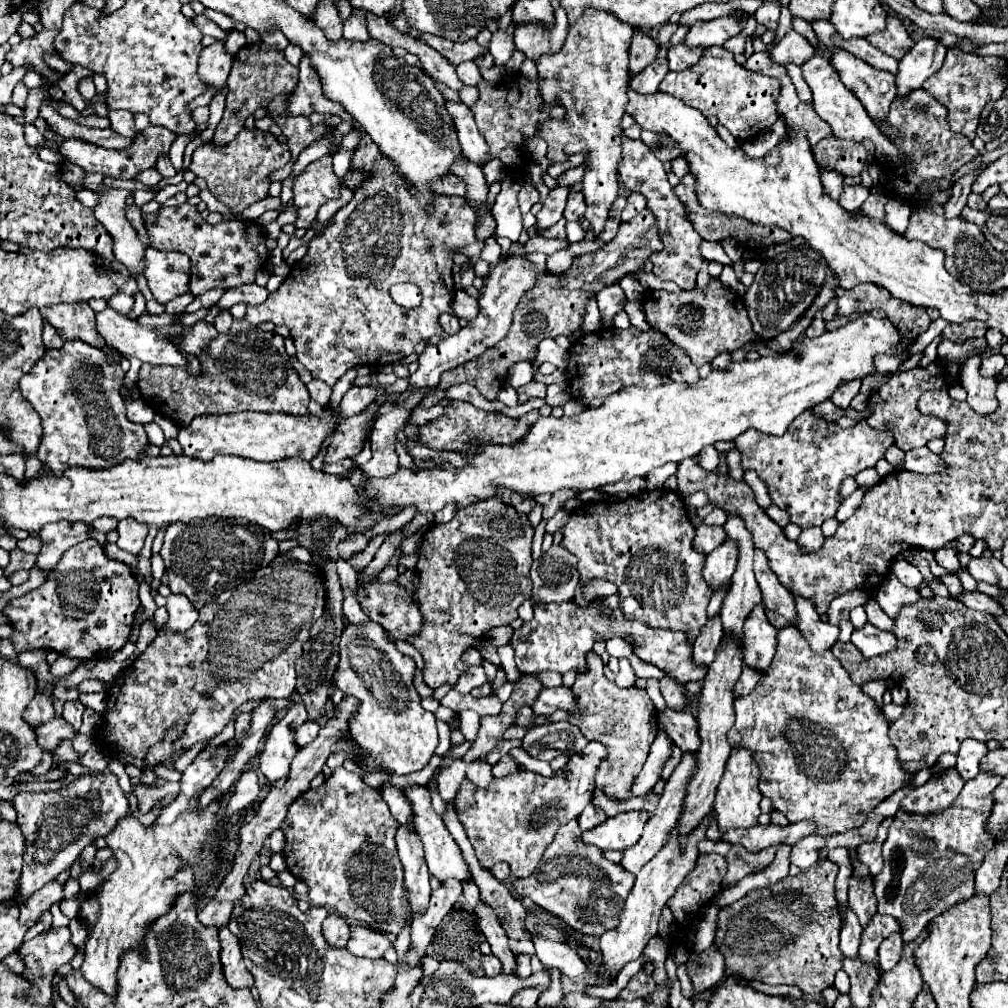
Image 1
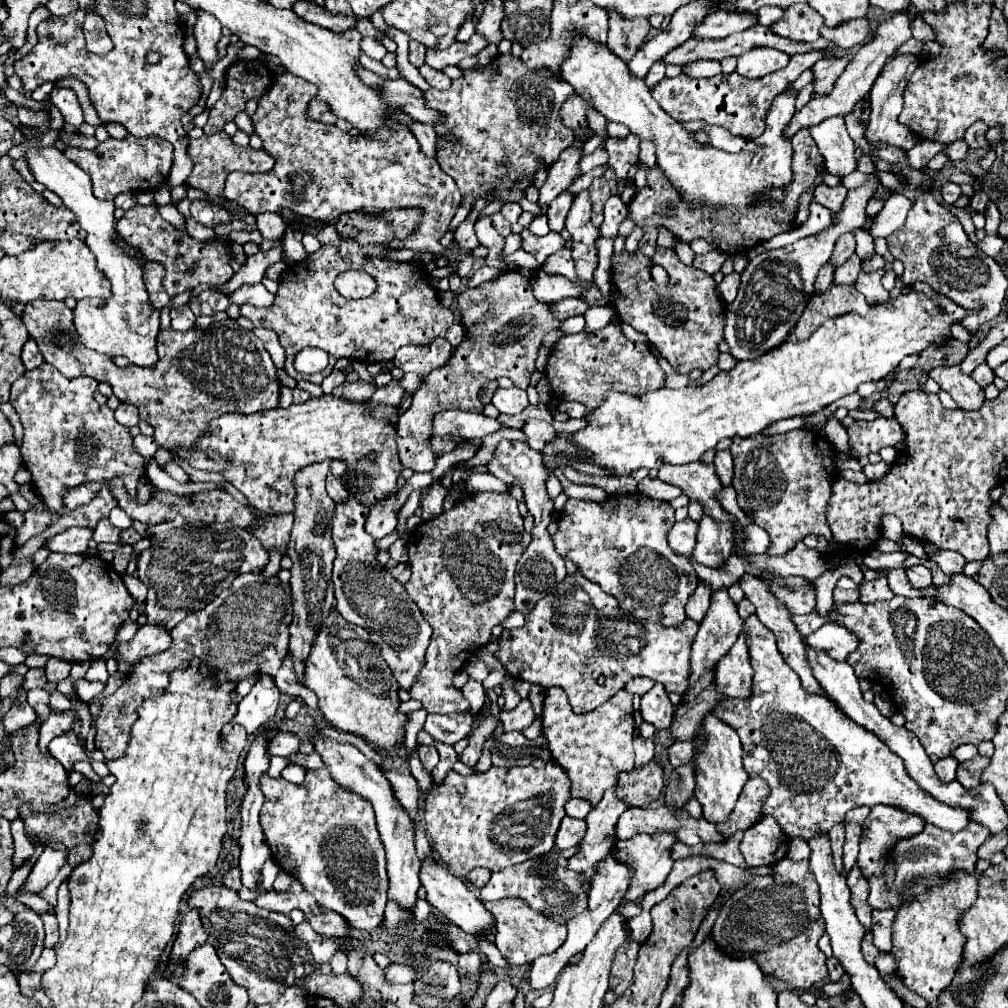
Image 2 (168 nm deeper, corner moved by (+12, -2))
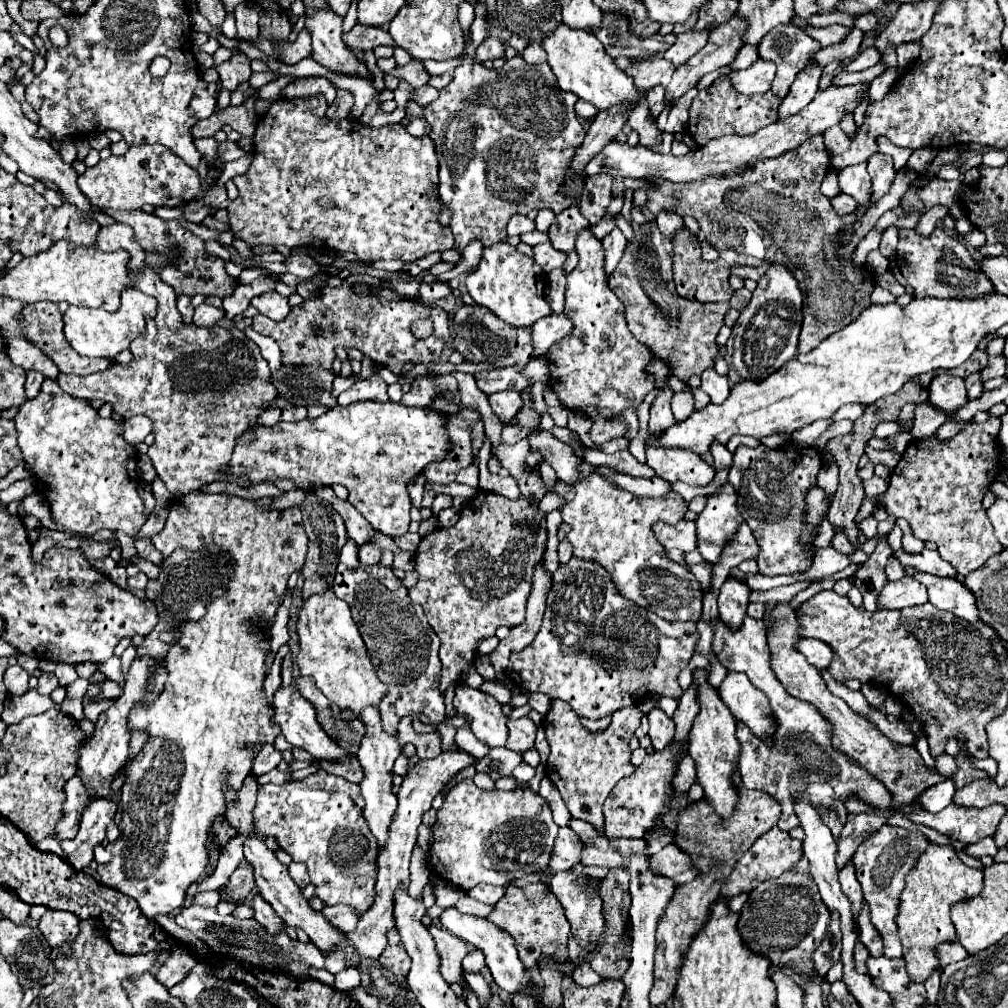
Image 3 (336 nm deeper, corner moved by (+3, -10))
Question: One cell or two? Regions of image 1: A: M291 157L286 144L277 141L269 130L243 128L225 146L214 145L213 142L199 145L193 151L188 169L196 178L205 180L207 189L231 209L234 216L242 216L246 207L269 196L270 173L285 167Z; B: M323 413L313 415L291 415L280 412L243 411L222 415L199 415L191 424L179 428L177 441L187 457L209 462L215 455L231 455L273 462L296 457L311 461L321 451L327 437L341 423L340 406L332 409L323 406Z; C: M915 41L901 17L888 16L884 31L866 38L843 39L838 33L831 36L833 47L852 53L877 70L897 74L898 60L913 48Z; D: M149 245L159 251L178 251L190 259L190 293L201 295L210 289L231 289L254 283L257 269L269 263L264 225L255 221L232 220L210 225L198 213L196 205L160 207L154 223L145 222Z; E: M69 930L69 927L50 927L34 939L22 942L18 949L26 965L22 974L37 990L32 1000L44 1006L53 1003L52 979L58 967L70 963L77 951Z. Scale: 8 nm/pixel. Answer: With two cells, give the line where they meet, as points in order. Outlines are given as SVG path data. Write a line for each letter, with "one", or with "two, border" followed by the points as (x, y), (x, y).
A: one
B: one
C: two, border (866, 38), (873, 46), (890, 54), (897, 60)
D: one
E: one

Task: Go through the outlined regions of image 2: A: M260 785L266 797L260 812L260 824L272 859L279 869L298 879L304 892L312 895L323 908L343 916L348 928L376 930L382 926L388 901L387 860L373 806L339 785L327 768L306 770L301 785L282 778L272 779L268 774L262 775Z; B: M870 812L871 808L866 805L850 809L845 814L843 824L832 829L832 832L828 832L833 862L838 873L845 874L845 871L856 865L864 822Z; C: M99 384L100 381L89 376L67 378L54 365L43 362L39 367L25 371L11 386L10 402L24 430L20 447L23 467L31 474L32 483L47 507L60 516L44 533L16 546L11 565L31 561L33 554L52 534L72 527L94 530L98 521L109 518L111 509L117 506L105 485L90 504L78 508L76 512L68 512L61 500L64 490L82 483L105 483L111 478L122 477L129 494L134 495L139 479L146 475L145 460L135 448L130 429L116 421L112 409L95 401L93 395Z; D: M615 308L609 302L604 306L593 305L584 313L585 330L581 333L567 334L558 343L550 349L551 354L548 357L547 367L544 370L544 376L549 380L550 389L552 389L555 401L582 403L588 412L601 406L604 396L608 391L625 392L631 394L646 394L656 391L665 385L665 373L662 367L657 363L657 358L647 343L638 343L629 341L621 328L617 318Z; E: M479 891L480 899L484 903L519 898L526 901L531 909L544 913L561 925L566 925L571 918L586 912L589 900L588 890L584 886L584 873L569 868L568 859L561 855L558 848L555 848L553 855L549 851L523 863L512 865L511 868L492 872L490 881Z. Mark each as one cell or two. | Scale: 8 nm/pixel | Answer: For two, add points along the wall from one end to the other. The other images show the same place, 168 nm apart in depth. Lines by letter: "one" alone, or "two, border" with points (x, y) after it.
A: one
B: two, border (842, 824), (845, 834), (842, 846), (842, 865), (845, 870)
C: one
D: two, border (614, 315), (602, 328), (591, 332), (584, 332)
E: one

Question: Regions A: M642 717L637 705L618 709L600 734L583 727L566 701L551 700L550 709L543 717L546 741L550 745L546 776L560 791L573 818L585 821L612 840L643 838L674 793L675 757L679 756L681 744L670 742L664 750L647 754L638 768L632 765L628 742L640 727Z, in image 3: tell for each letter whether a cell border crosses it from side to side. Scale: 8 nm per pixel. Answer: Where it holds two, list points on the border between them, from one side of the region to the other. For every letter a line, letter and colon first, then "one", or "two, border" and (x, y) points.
A: two, border (635, 769), (614, 786), (603, 802), (601, 808), (603, 815), (602, 830)

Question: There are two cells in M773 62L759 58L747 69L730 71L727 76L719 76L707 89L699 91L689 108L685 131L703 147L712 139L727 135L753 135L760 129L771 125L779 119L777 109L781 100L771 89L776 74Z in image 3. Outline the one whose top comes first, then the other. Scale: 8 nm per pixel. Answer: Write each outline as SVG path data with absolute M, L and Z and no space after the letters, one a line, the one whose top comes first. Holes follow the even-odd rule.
M759 58L747 69L730 71L727 77L736 92L744 95L764 94L771 89L776 69L773 62Z
M719 76L707 89L699 91L689 108L688 122L685 131L703 147L712 139L727 135L753 135L760 129L771 125L779 119L777 109L781 100L768 90L764 94L744 95L736 92L727 76Z

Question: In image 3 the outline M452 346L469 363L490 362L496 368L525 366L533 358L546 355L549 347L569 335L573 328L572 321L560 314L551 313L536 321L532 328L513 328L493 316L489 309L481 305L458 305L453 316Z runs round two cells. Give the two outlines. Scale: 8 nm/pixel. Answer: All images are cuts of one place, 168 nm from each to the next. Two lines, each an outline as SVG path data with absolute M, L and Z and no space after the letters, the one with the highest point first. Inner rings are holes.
M458 305L453 316L452 346L469 363L490 362L496 368L525 366L533 359L531 328L513 328L481 305Z
M552 312L551 315L536 321L531 328L532 357L537 358L546 355L549 347L569 335L572 328L572 321L564 316L564 312L560 314Z

